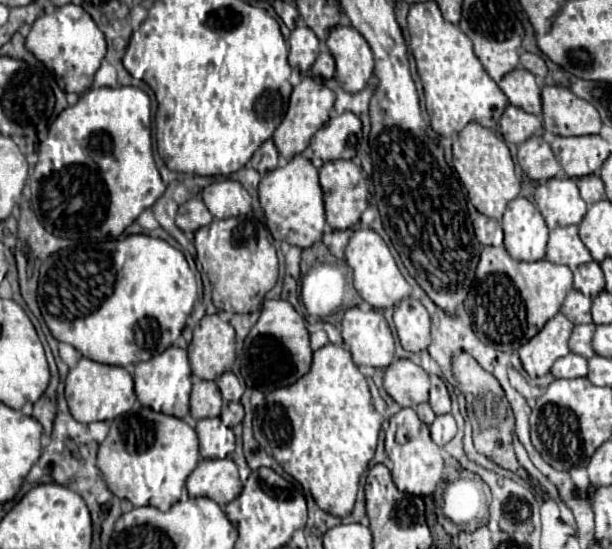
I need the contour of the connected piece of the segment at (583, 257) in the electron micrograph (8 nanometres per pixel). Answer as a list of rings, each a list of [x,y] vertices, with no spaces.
[[[564,226],[550,232],[546,260],[554,264],[564,264],[570,270],[576,270],[580,264],[590,262],[592,256],[590,256],[590,250],[578,238],[578,228]]]

